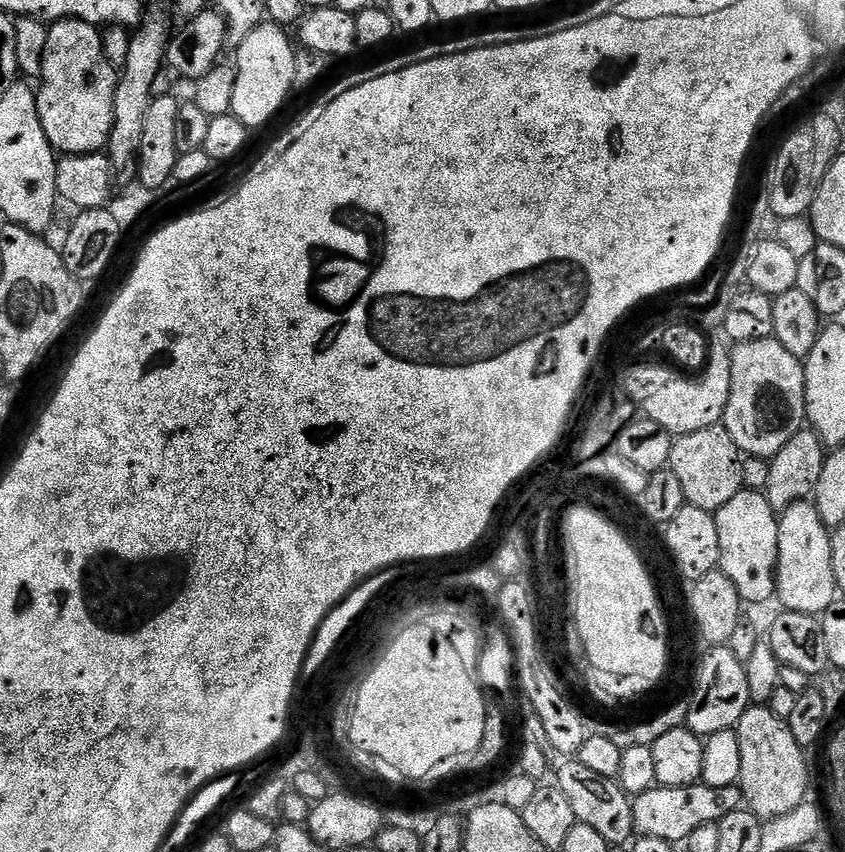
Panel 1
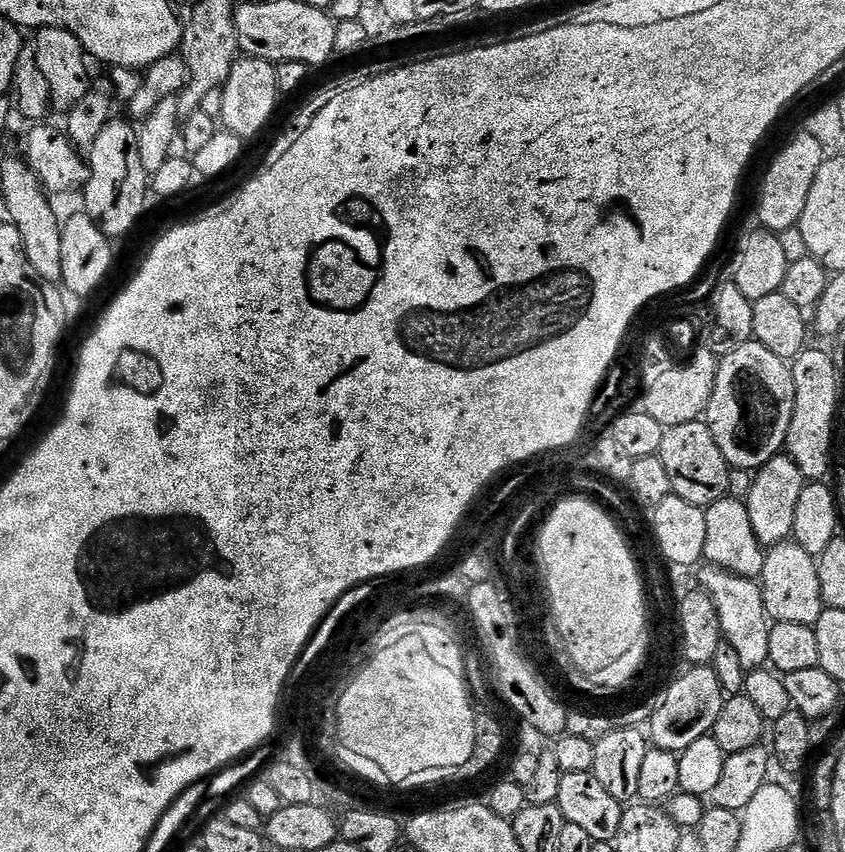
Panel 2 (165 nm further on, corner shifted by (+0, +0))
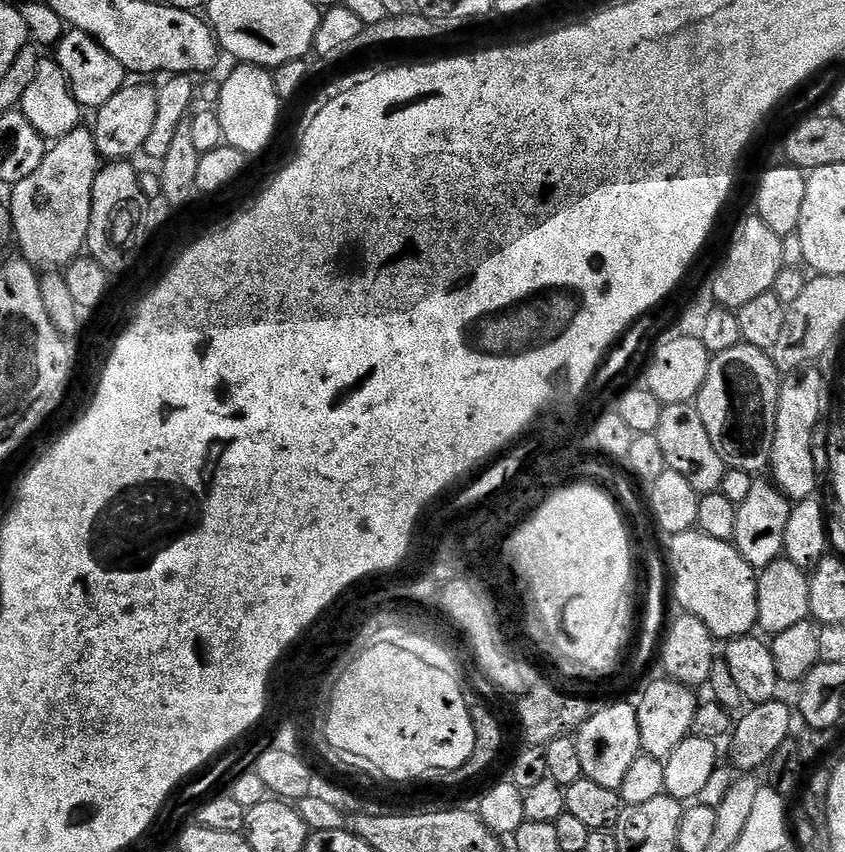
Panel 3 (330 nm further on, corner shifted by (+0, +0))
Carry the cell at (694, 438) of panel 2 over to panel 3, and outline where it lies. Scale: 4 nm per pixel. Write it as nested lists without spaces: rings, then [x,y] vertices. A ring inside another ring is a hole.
[[[695,403],[665,404],[655,435],[658,446],[662,446],[662,455],[666,458],[669,472],[682,474],[682,478],[686,478],[686,482],[690,482],[690,486],[694,486],[694,490],[701,494],[720,491],[726,465],[718,450],[714,450],[714,442],[710,442],[710,434]]]

